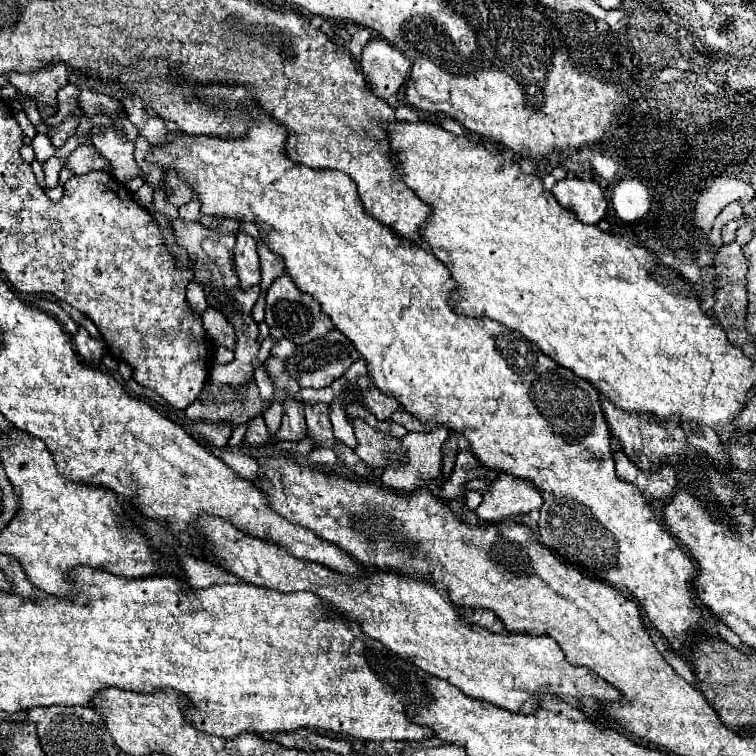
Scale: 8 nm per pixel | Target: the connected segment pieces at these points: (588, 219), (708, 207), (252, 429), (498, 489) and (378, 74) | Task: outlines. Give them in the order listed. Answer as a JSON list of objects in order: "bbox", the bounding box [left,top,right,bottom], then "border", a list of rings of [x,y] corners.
[{"bbox":[551,178,607,224],"border":[[[565,178],[559,180],[551,192],[557,202],[571,210],[583,224],[597,224],[607,212],[603,190],[593,180]]]},{"bbox":[695,174,755,230],"border":[[[721,174],[711,180],[697,198],[695,214],[699,214],[699,218],[707,218],[707,230],[711,230],[711,224],[723,206],[739,200],[749,202],[754,196],[755,191],[749,184],[739,178]]]},{"bbox":[245,416,276,446],"border":[[[261,416],[249,420],[249,430],[245,434],[245,442],[247,444],[257,444],[257,446],[265,446],[265,444],[271,444],[276,442],[275,434],[269,433],[269,428],[265,424],[265,420]]]},{"bbox":[475,472,543,522],"border":[[[502,472],[488,484],[488,490],[475,512],[481,520],[499,522],[509,516],[529,514],[531,510],[541,508],[541,504],[543,498],[531,480]]]},{"bbox":[361,38,409,100],"border":[[[371,38],[361,54],[361,72],[373,94],[387,100],[401,88],[409,72],[409,60],[389,42]]]}]

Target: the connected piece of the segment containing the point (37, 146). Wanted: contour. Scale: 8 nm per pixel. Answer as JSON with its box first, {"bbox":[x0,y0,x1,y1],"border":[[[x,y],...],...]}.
{"bbox":[31,134,55,164],"border":[[[37,134],[37,136],[33,138],[31,146],[33,146],[33,150],[35,150],[35,158],[37,158],[41,164],[43,164],[47,158],[51,158],[53,152],[55,152],[53,144],[49,142],[49,136],[45,136],[45,134]]]}

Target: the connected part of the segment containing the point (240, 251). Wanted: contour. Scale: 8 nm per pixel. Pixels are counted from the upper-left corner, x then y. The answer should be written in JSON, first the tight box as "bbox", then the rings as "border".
{"bbox":[235,232,261,288],"border":[[[237,232],[235,272],[239,276],[241,288],[251,288],[251,286],[255,286],[255,284],[261,282],[257,242],[249,234],[245,234],[245,232]]]}

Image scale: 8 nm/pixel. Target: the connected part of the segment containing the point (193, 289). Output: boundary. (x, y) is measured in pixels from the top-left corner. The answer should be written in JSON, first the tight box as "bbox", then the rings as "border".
{"bbox":[186,280,208,315],"border":[[[191,280],[187,286],[186,297],[191,306],[191,308],[202,315],[208,307],[208,304],[205,299],[205,293],[199,282]]]}

